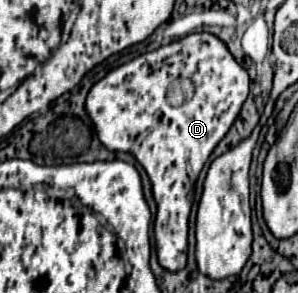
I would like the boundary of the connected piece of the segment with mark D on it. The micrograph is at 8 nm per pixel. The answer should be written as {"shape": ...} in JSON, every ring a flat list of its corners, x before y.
{"shape":[[202,31,190,33,152,53,124,63,122,67,110,71,104,79,100,79,86,97,86,111,96,125,102,145,110,151,130,151,150,177,152,195,158,207,154,221,156,251,160,265,168,271,180,271,186,267,188,215,192,207,194,183,218,141,236,121,242,103,248,97,248,91,250,77,246,69,238,65,222,39]]}

